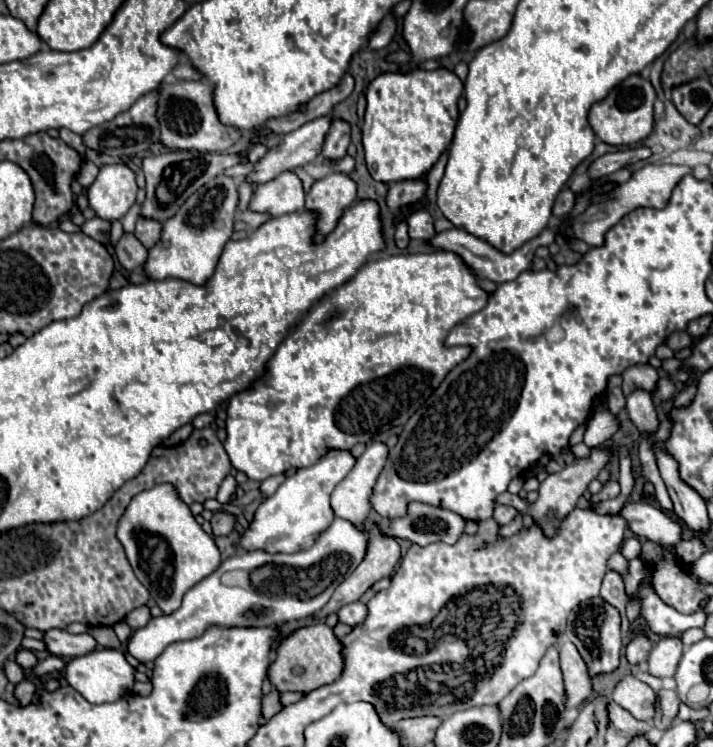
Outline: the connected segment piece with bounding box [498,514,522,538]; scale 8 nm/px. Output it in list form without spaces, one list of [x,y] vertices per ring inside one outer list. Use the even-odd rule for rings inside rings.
[[[518,514],[518,518],[516,518],[514,522],[510,522],[508,526],[500,526],[498,536],[500,536],[500,538],[510,538],[510,536],[514,536],[520,528],[522,528],[522,516]]]

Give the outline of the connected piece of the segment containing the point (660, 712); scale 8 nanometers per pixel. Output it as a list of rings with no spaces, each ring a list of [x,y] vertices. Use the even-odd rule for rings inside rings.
[[[660,690],[656,696],[656,716],[654,716],[654,726],[658,730],[668,730],[672,722],[676,720],[678,714],[678,696],[674,690]]]

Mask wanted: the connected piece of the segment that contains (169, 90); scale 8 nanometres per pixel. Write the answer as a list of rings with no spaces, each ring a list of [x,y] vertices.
[[[164,80],[156,88],[158,110],[156,118],[160,124],[160,144],[168,150],[194,150],[194,152],[224,152],[236,140],[242,138],[240,130],[224,126],[212,106],[212,86],[208,82],[192,80]]]

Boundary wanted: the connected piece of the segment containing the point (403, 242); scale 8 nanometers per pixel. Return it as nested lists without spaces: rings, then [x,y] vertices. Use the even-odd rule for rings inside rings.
[[[406,220],[401,221],[395,231],[395,242],[400,249],[405,249],[410,241]]]

